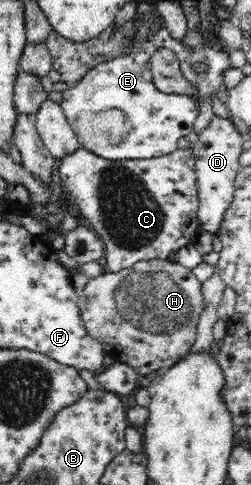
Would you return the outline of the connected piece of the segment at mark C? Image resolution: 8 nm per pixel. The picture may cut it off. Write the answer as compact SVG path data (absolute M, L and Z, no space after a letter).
M78 147L76 150L65 154L60 159L58 174L60 174L62 182L65 184L65 189L69 193L69 196L74 205L78 204L78 210L80 210L80 218L90 224L92 228L100 234L100 237L105 243L105 254L103 261L106 262L106 272L120 272L120 270L128 269L137 264L140 261L149 261L152 259L169 259L170 254L174 254L180 248L195 244L201 233L200 222L197 218L198 210L198 197L197 197L197 176L195 173L195 154L191 148L176 149L170 154L159 156L158 158L143 158L129 160L112 160L102 158L102 156L88 150L84 147Z

